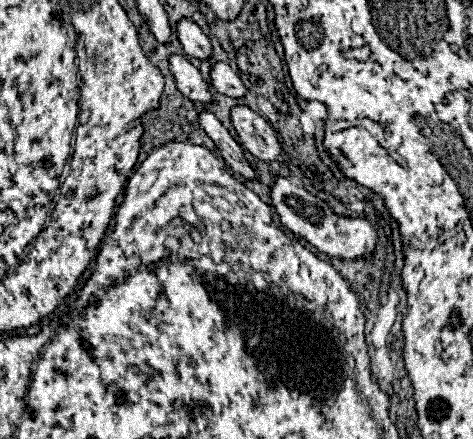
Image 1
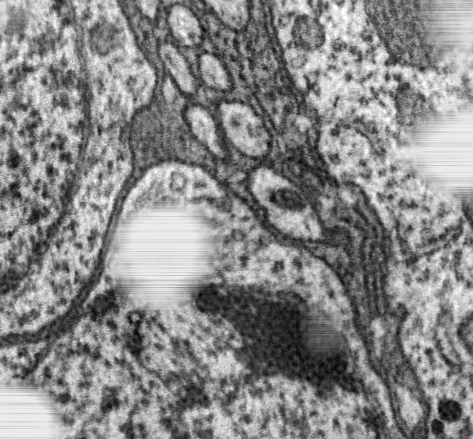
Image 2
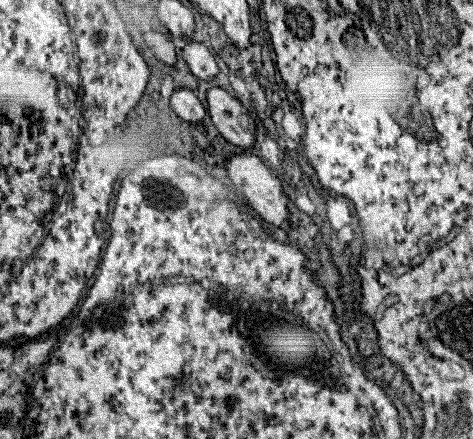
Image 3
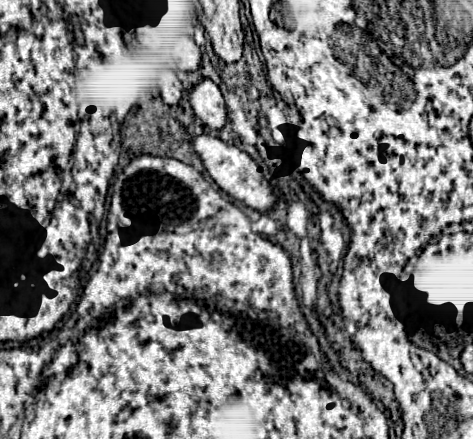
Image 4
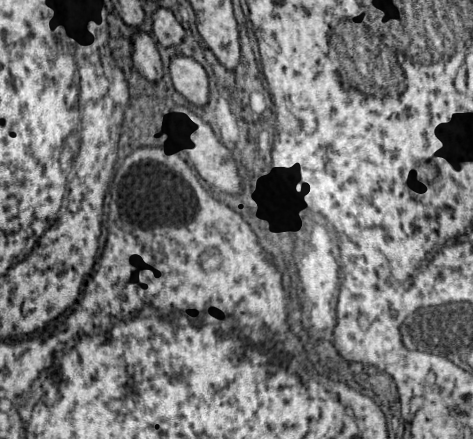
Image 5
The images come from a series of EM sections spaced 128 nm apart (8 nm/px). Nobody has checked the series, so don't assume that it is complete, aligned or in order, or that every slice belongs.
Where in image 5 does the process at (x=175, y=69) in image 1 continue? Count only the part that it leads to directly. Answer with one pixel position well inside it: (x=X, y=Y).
(x=127, y=6)

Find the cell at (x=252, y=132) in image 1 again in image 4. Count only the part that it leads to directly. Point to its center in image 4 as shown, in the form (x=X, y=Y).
(x=207, y=102)

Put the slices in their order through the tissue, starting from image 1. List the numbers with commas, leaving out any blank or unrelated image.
1, 2, 3, 4, 5

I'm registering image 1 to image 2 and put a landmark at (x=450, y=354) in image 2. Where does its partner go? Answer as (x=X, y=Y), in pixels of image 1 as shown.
(x=436, y=353)

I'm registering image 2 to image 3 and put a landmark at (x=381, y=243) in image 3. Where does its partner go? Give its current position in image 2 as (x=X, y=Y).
(x=382, y=239)

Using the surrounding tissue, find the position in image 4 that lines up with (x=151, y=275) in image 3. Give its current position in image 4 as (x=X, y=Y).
(x=150, y=276)

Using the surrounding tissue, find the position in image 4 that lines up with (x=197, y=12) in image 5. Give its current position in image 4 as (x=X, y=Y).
(x=201, y=25)

